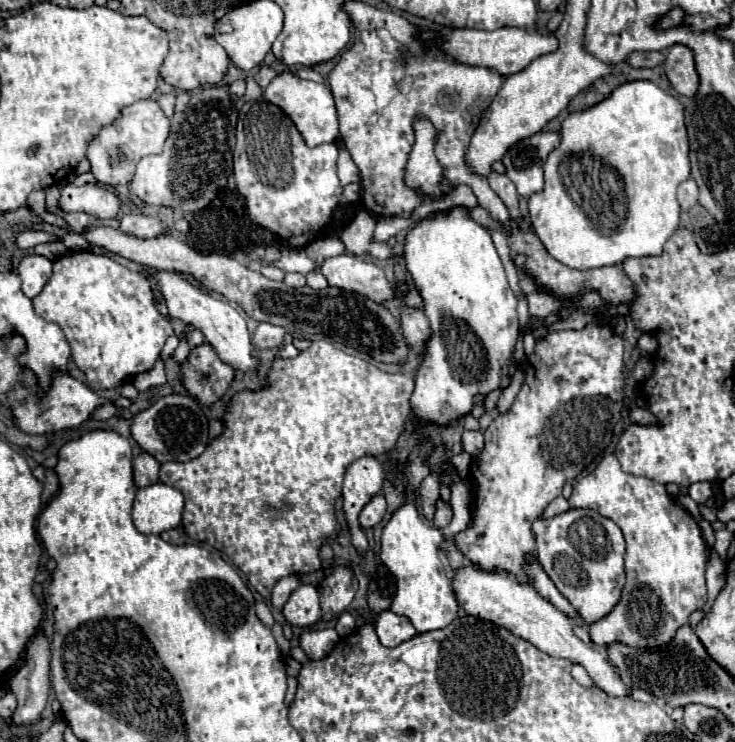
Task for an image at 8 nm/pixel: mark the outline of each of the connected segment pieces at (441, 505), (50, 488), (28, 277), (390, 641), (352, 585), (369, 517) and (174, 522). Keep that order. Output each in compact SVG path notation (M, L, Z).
M438 500L436 502L436 516L432 520L434 526L444 530L450 524L450 520L452 520L452 506L448 502L444 502L444 500Z
M38 466L38 468L34 470L34 476L44 484L42 502L48 504L48 502L56 496L56 492L58 492L58 476L56 476L54 470L48 470L48 468L42 468L42 466Z
M34 254L26 256L18 266L18 274L22 278L22 292L28 298L34 298L42 292L44 284L48 282L52 274L52 262Z
M386 610L376 620L376 634L378 634L382 646L394 648L394 646L410 640L412 636L416 636L416 628L410 624L408 618Z
M332 568L324 582L320 584L320 606L322 606L322 620L334 620L342 612L346 612L348 604L356 594L356 578L350 574L348 568Z
M376 494L376 496L364 506L364 510L360 512L360 518L358 518L358 520L360 520L360 526L364 526L364 528L376 526L376 524L382 520L384 512L386 512L384 494Z
M152 484L138 488L132 520L142 534L162 534L164 530L176 528L180 524L184 510L184 496L178 488L168 484Z

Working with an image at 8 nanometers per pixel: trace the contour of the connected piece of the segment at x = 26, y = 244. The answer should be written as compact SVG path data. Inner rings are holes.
M22 232L16 238L16 247L21 250L34 248L36 244L46 244L46 242L56 242L60 238L54 238L54 234L46 234L46 232Z

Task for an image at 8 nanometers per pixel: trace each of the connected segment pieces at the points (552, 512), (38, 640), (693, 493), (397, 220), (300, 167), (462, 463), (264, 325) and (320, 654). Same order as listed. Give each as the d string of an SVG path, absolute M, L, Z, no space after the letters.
M558 496L556 500L552 500L550 504L548 504L548 508L544 510L544 518L554 518L554 516L558 516L558 514L564 514L566 510L570 510L570 504L568 504L568 500L564 498L564 496Z
M38 632L28 642L24 666L12 678L10 690L18 698L12 722L18 726L38 722L50 692L50 640L44 632Z
M701 481L696 482L690 486L690 498L698 504L704 504L708 498L712 496L712 488L710 488L710 482Z
M392 216L392 218L380 218L378 226L374 230L374 240L378 242L386 242L390 236L398 234L400 230L408 230L412 228L414 220L410 218L400 218L400 216Z
M248 100L238 112L234 176L236 188L246 198L252 222L278 234L288 246L302 248L314 240L342 198L336 176L338 147L320 144L308 148L294 122L272 102Z
M463 451L462 454L452 456L452 460L450 460L450 468L456 468L456 472L458 472L461 478L464 478L469 472L471 460L472 457Z
M260 322L258 328L252 332L252 346L254 350L268 350L278 348L284 342L286 330L268 322Z
M334 628L326 630L306 630L300 636L300 646L306 650L310 660L320 660L332 652L338 642L338 634Z

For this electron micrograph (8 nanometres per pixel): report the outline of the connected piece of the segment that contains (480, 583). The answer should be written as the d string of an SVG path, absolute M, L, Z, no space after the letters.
M462 566L454 570L452 576L452 590L456 594L458 604L466 610L466 614L480 618L484 622L498 624L506 630L510 630L514 636L520 636L528 642L532 642L536 648L542 652L556 656L556 658L566 658L572 664L584 666L588 676L592 678L594 686L604 690L608 696L614 698L626 698L630 696L630 688L618 678L618 670L614 670L614 664L610 658L606 658L606 652L584 644L572 630L572 622L566 614L562 614L552 602L542 598L532 586L520 586L516 578L504 576L498 572L482 572L472 566Z

